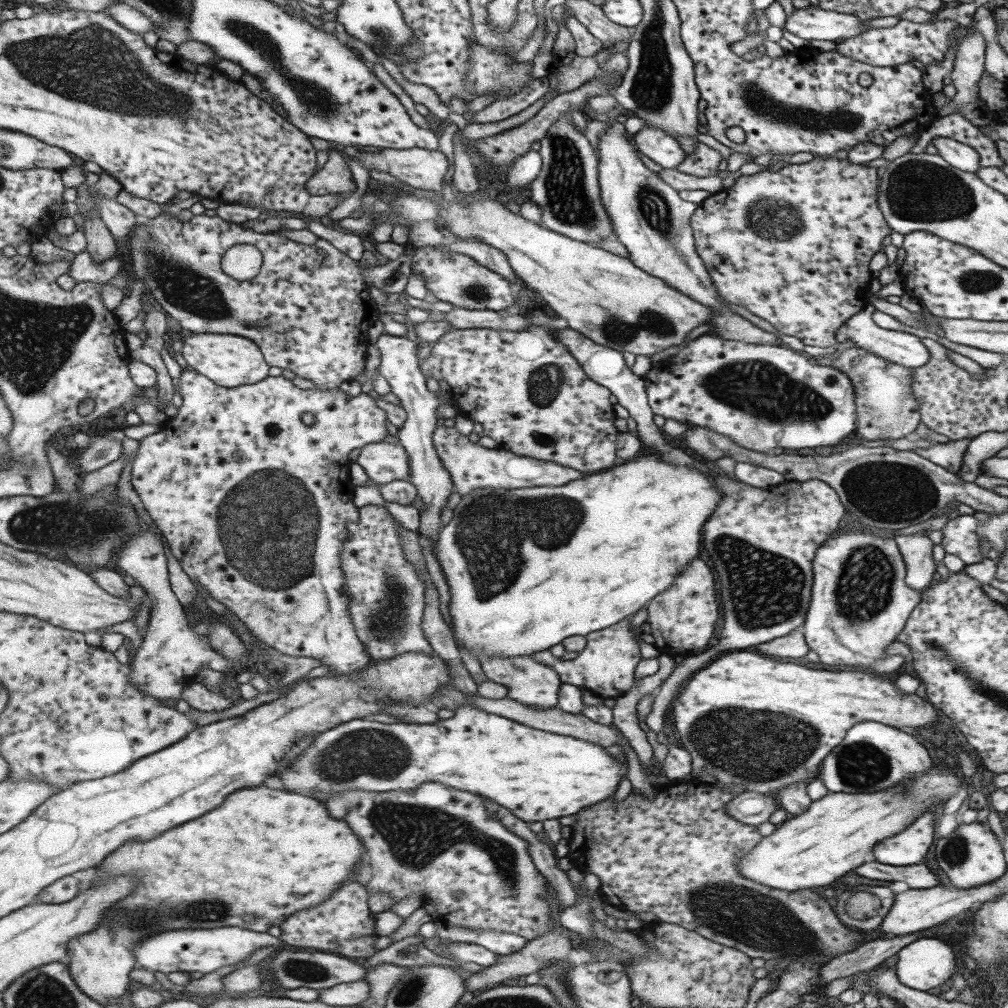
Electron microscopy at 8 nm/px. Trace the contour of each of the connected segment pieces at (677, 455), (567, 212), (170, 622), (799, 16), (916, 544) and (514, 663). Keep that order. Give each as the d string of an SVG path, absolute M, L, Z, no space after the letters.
M569 327L555 330L553 336L567 347L569 354L573 355L573 358L580 363L584 373L593 382L600 383L601 386L612 390L617 404L628 412L631 420L636 422L636 436L641 442L655 448L657 454L661 454L665 458L665 462L673 462L673 464L681 464L681 466L689 464L689 456L687 454L679 452L679 449L671 447L671 445L667 445L663 437L661 437L660 427L656 426L651 420L653 413L649 409L649 406L647 406L646 392L644 391L645 380L631 373L630 368L625 365L620 352L595 344L592 340L585 338L580 332L571 330Z
M570 114L554 120L553 127L541 140L543 169L540 177L531 184L530 200L539 204L544 212L544 226L567 238L595 244L612 233L611 219L599 202L597 188L597 160L585 136L571 123Z
M142 525L142 530L131 541L126 542L126 546L117 554L119 568L146 588L152 602L150 619L143 632L143 642L130 662L133 668L131 683L133 687L137 687L157 700L177 701L182 698L187 685L193 684L193 679L201 669L209 668L227 673L229 676L233 676L237 671L231 659L211 648L211 642L209 642L211 624L203 624L203 622L195 626L191 624L189 616L185 614L185 608L181 606L179 598L171 588L165 548L157 536L144 531L144 528Z
M818 7L794 8L786 15L785 30L803 40L844 41L866 31L864 20Z
M925 531L893 537L906 568L905 584L917 592L925 590L933 582L935 572L936 561L931 558L933 542L923 533Z
M481 656L483 662L483 672L487 679L505 685L508 688L508 697L536 706L536 708L552 708L558 704L558 691L560 688L560 678L553 668L541 664L532 656L514 656L509 658L493 658L493 656Z

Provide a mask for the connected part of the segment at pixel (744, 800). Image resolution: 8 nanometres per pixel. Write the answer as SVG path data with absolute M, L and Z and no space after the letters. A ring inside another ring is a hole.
M745 790L724 806L728 815L739 822L753 826L767 822L771 813L777 808L779 806L773 796Z

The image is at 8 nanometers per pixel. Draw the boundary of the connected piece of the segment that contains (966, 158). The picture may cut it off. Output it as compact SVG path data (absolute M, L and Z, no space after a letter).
M933 138L930 143L937 149L937 155L952 168L971 174L979 169L979 156L969 146L951 138Z

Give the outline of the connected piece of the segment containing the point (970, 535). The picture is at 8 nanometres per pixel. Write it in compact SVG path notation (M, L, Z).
M957 515L947 519L941 531L940 545L944 552L957 556L964 564L975 564L983 556L979 551L973 515Z

